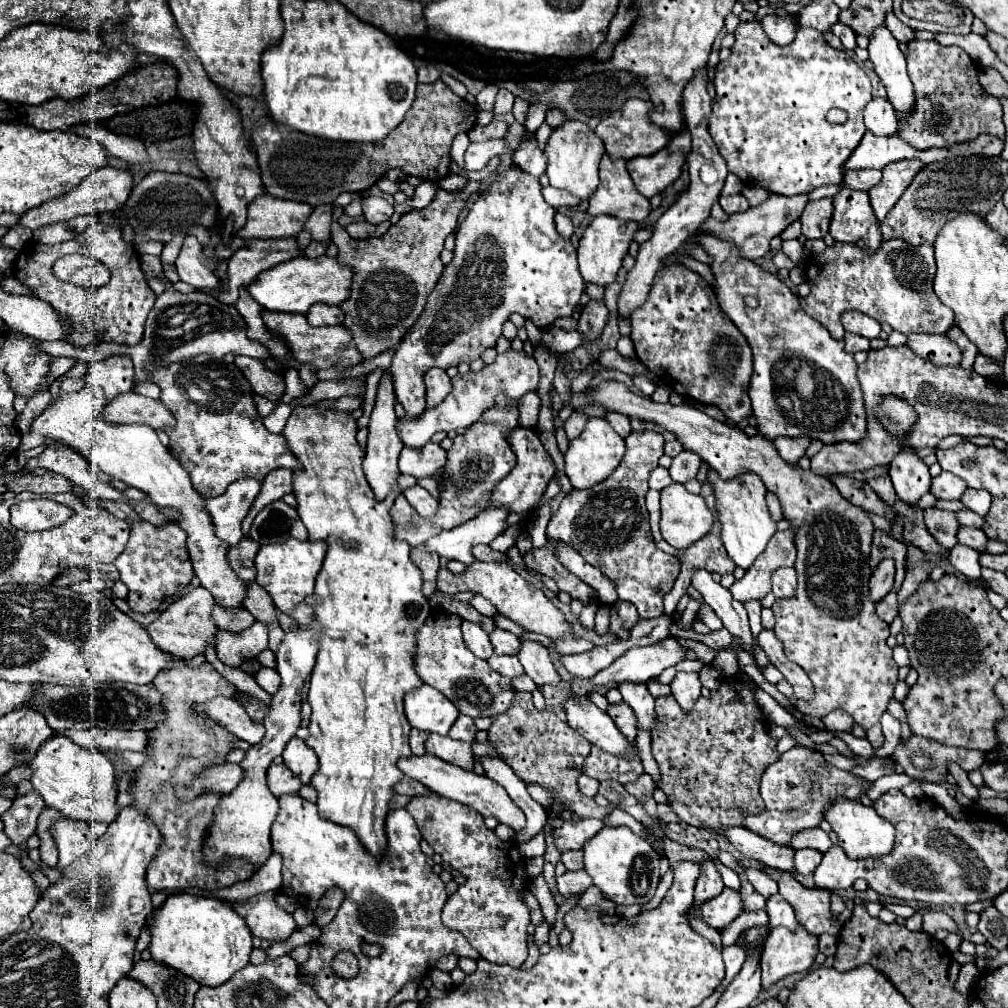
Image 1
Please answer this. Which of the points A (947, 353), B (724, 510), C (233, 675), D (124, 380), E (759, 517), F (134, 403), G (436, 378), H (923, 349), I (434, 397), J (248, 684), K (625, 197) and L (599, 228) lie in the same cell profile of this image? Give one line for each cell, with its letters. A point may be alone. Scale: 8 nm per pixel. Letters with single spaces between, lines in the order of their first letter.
A H
B E
C J
D
F
G I
K
L

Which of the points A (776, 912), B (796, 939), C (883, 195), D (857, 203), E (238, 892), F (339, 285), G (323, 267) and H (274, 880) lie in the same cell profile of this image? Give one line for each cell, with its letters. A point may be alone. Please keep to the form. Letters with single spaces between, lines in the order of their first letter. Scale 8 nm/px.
A
B
C
D
E H
F G

